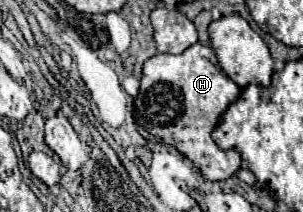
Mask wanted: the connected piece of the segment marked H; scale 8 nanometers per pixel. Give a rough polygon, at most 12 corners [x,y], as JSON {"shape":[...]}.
{"shape":[[211,46],[143,64],[135,122],[205,180],[241,156],[211,132],[241,88]]}

